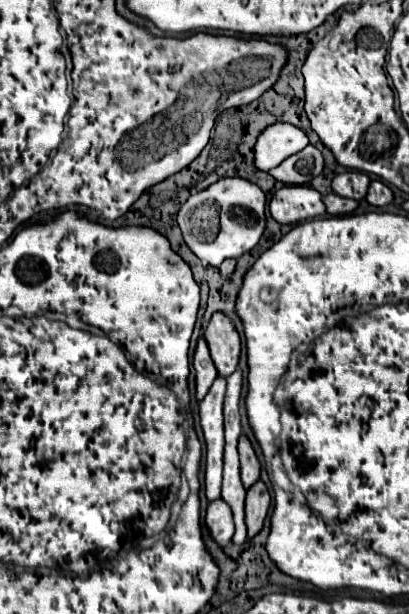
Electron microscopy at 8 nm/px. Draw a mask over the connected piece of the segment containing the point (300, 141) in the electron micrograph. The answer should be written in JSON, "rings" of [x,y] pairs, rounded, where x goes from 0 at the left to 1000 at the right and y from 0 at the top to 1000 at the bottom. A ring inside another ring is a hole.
{"rings":[[[694,199],[665,202],[641,215],[641,221],[631,221],[631,231],[621,238],[621,267],[636,277],[655,280],[748,238],[753,221],[733,208]]]}

